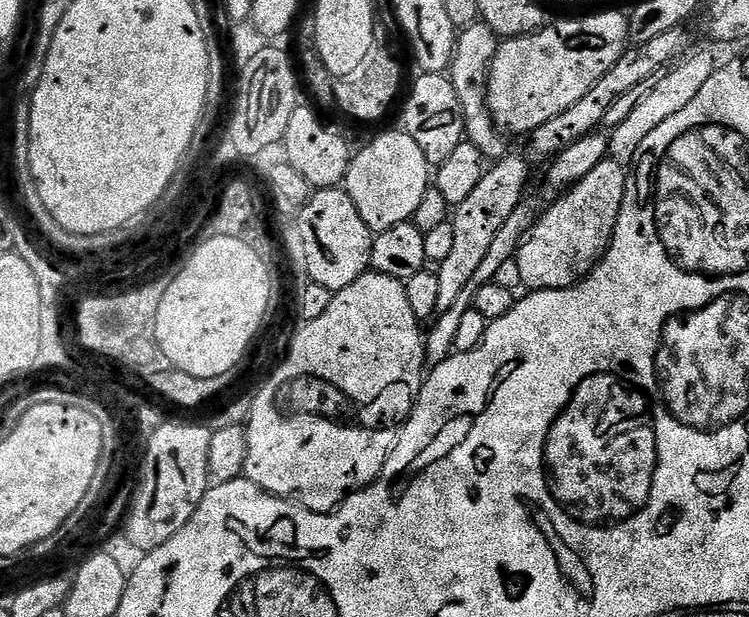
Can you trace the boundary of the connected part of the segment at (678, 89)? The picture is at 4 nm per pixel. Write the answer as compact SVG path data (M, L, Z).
M698 53L690 56L691 59L685 59L680 66L676 66L670 76L666 77L665 81L650 92L648 97L644 98L631 114L616 126L609 135L609 155L623 166L629 165L635 161L635 156L638 152L638 146L642 146L643 139L656 130L658 126L666 122L666 119L671 115L678 114L679 111L688 106L698 95L703 86L713 76L710 73L712 68L712 60L710 56L700 56Z

